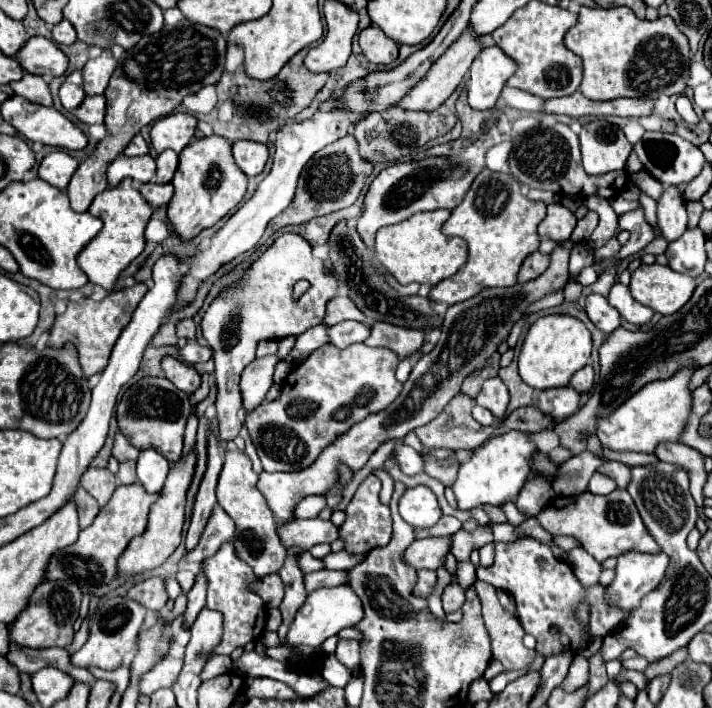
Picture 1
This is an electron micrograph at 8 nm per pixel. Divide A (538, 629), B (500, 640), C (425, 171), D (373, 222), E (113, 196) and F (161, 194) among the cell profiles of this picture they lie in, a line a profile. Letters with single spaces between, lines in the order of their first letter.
A
B
C D
E
F

